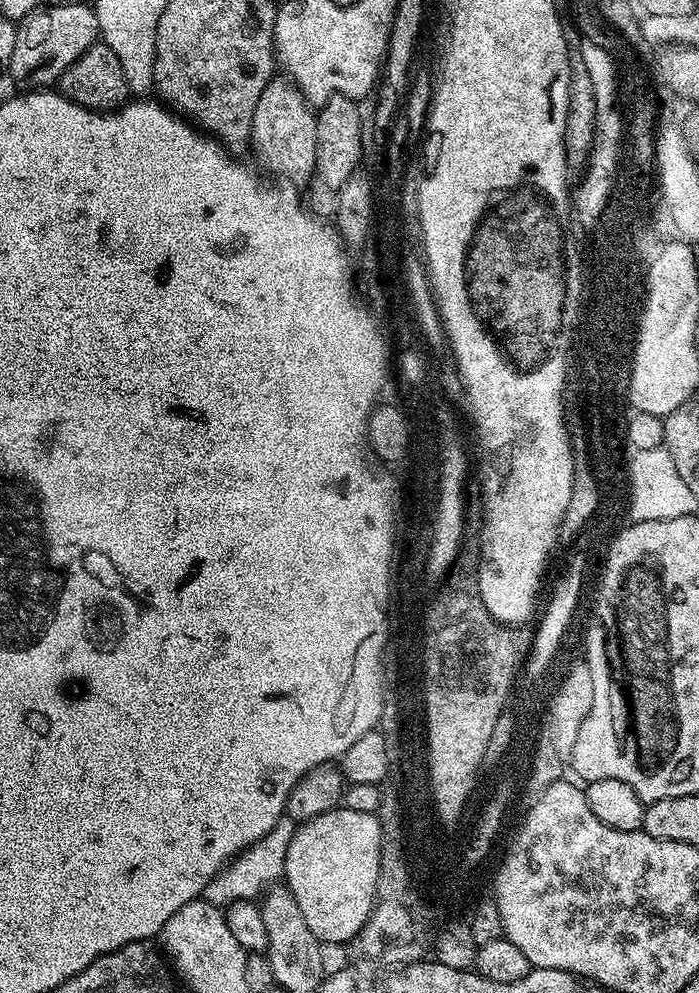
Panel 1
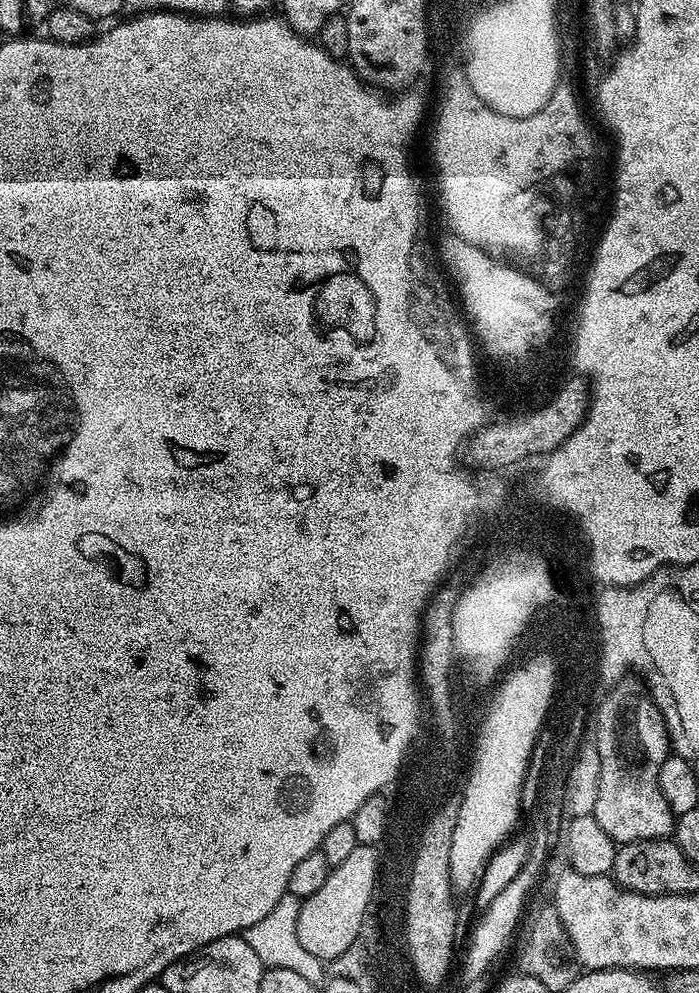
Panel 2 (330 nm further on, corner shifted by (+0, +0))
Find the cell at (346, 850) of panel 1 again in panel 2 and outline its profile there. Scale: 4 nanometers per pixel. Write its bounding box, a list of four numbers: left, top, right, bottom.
[297,844,381,962]

